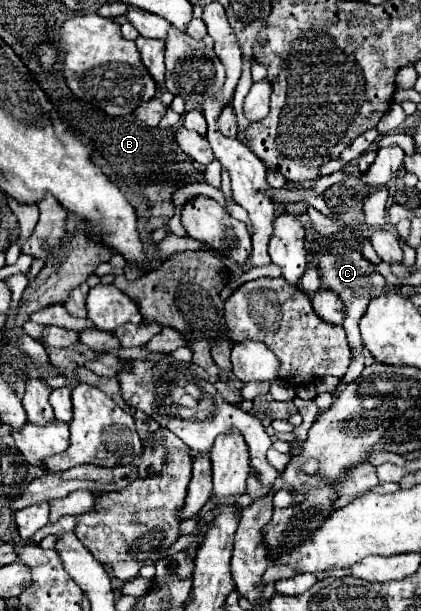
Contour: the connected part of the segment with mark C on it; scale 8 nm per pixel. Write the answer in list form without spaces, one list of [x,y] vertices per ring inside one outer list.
[[[328,242],[326,248],[316,254],[316,258],[318,258],[320,274],[322,274],[322,284],[328,290],[334,290],[336,294],[340,294],[340,298],[346,302],[344,328],[346,328],[346,334],[348,334],[348,344],[352,348],[352,364],[348,366],[348,372],[342,378],[342,384],[350,384],[362,374],[362,370],[366,366],[366,348],[364,348],[364,342],[360,340],[358,320],[362,318],[362,314],[364,314],[368,302],[374,298],[374,294],[378,296],[378,294],[382,294],[386,290],[386,280],[384,280],[384,276],[376,274],[374,266],[368,260],[364,260],[362,254],[354,252],[346,242],[334,242],[334,244]]]

